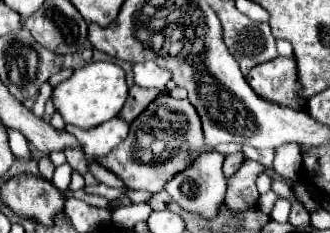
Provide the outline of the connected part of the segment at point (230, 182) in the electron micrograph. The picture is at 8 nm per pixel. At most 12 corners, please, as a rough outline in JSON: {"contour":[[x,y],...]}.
{"contour":[[245,159],[227,179],[225,205],[233,213],[253,209],[255,179],[265,165]]}

